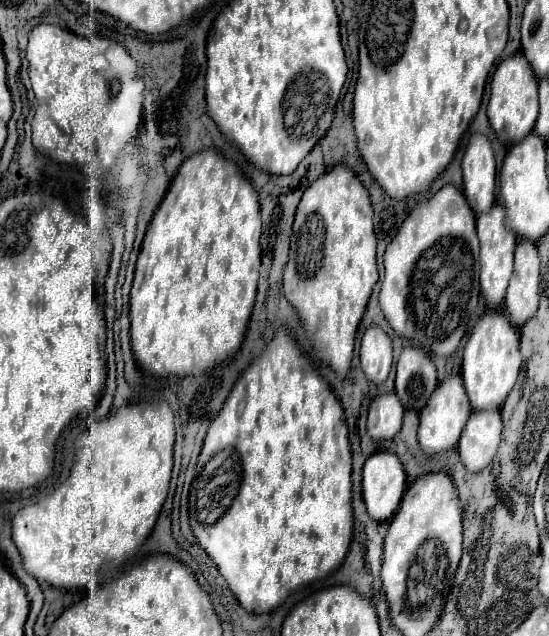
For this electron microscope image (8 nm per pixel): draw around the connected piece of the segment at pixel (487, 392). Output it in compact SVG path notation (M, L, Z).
M486 311L470 331L462 359L462 381L474 411L498 409L516 383L522 359L518 351L520 335L504 311Z

